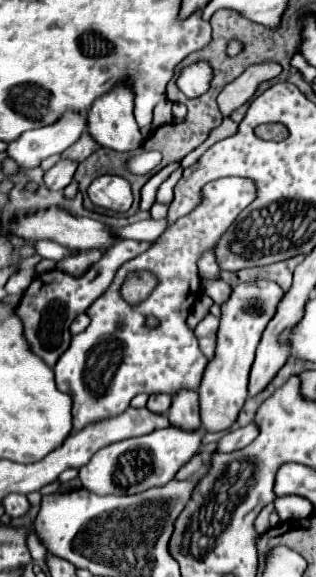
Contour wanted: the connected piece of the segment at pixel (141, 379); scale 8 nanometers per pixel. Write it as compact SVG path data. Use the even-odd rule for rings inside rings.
M223 177L207 183L201 193L201 203L191 213L165 229L149 251L119 267L105 295L89 307L89 327L73 337L69 349L57 361L55 385L73 399L71 435L91 423L121 415L129 407L129 401L139 393L173 395L181 387L199 387L207 357L201 353L193 331L185 323L199 295L197 259L203 251L215 247L215 239L223 235L223 231L237 219L239 211L243 211L253 199L255 185L249 179ZM143 269L153 271L159 277L159 285L143 303L131 307L121 299L119 287L127 273ZM147 315L155 315L161 325L149 329L145 325Z

